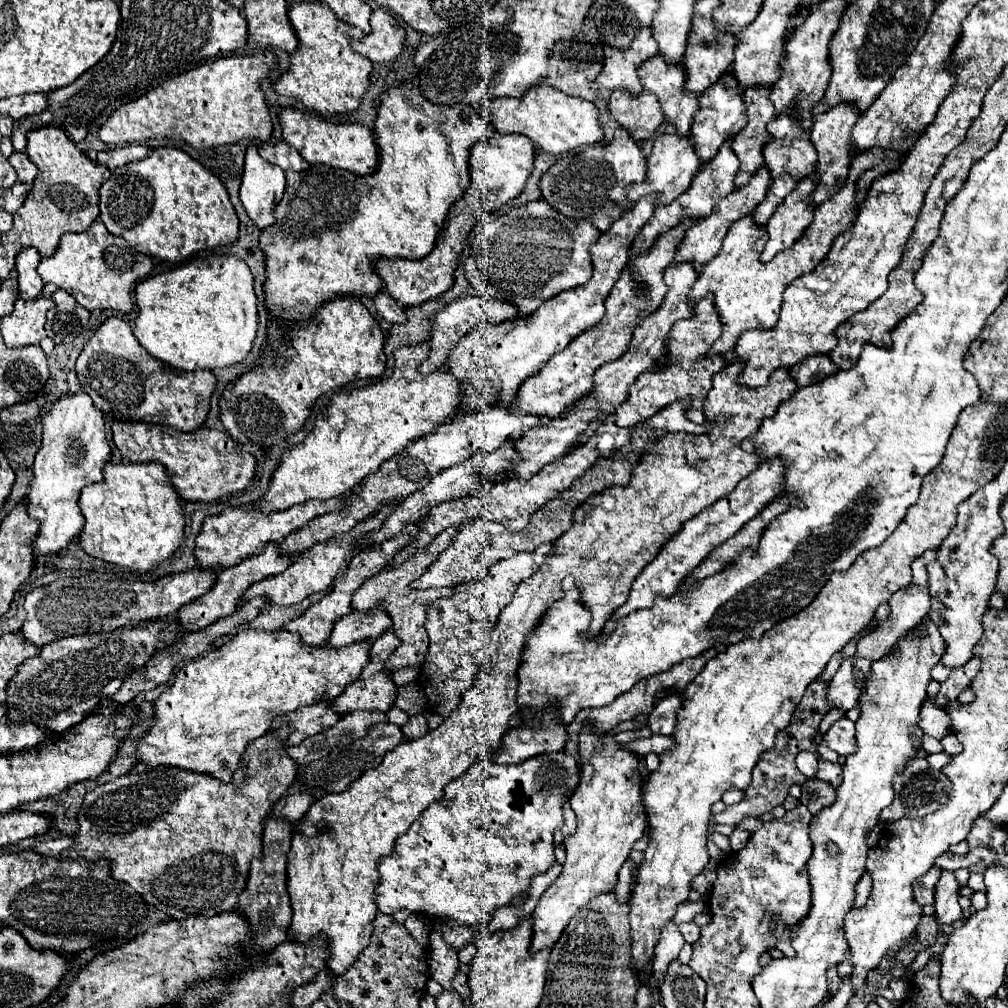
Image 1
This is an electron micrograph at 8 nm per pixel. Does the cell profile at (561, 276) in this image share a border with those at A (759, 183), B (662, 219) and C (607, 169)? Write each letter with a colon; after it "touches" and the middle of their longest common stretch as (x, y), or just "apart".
A: apart
B: apart
C: touches (570, 217)

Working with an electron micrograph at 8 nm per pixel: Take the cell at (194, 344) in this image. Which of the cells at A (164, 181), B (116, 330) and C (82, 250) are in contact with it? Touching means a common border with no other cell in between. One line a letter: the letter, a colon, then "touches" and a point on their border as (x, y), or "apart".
A: touches (189, 259)
B: touches (156, 357)
C: touches (134, 288)

